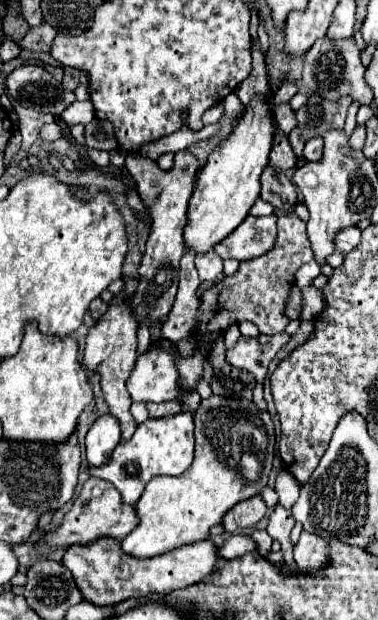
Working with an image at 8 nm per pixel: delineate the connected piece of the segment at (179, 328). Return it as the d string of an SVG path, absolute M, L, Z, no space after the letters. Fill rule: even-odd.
M185 253L181 259L181 269L179 269L179 291L175 297L175 305L171 313L167 315L167 321L161 327L161 333L165 339L171 341L181 341L187 339L197 317L197 289L201 285L201 279L197 275L195 257L191 253Z

